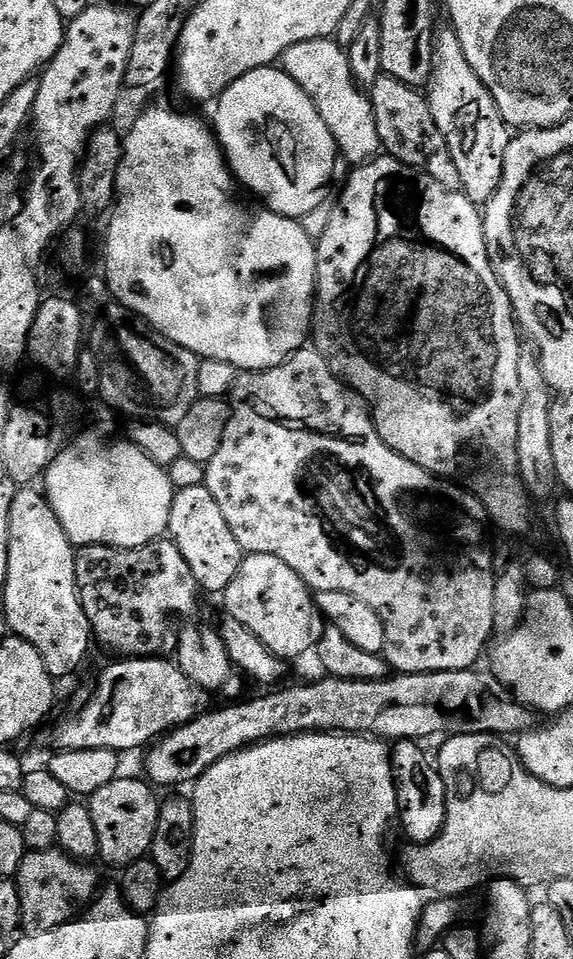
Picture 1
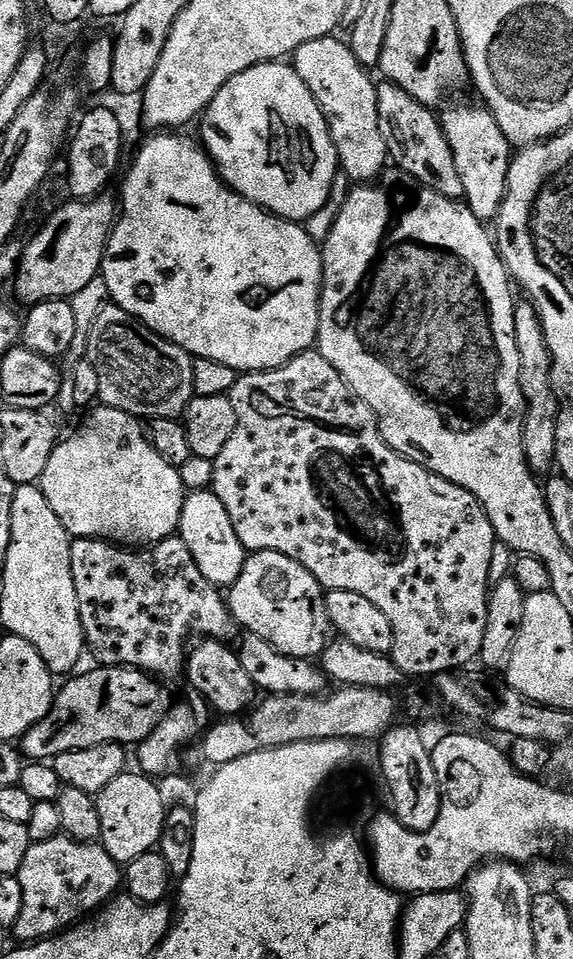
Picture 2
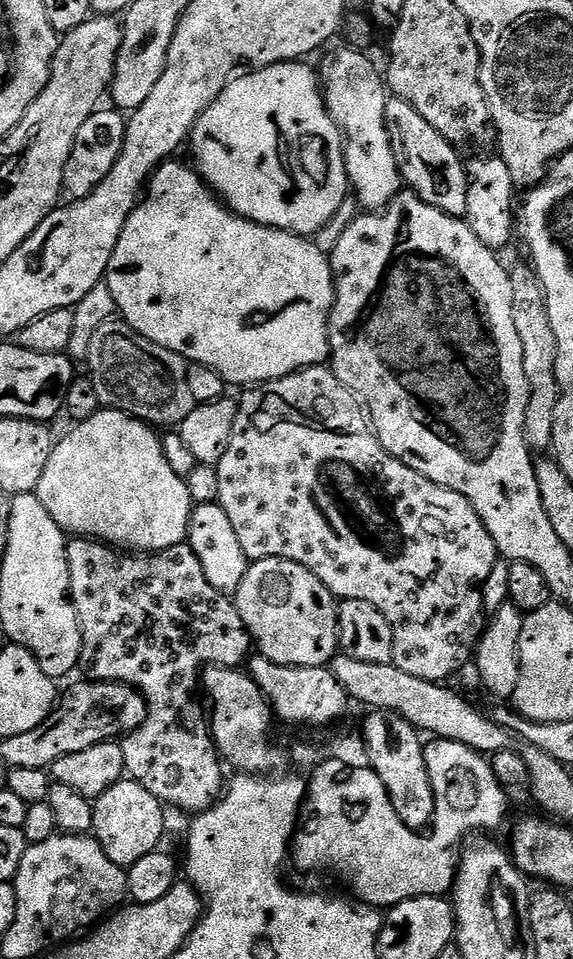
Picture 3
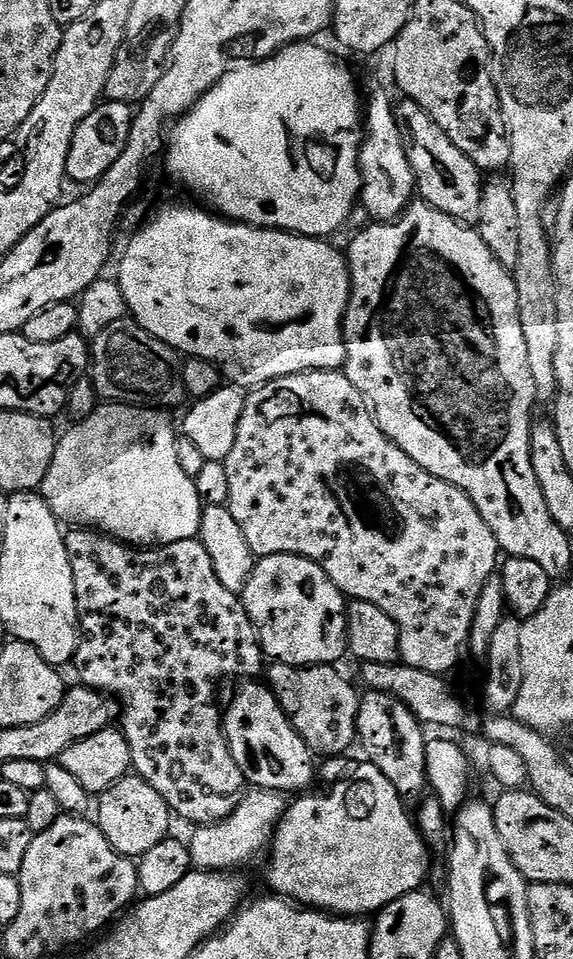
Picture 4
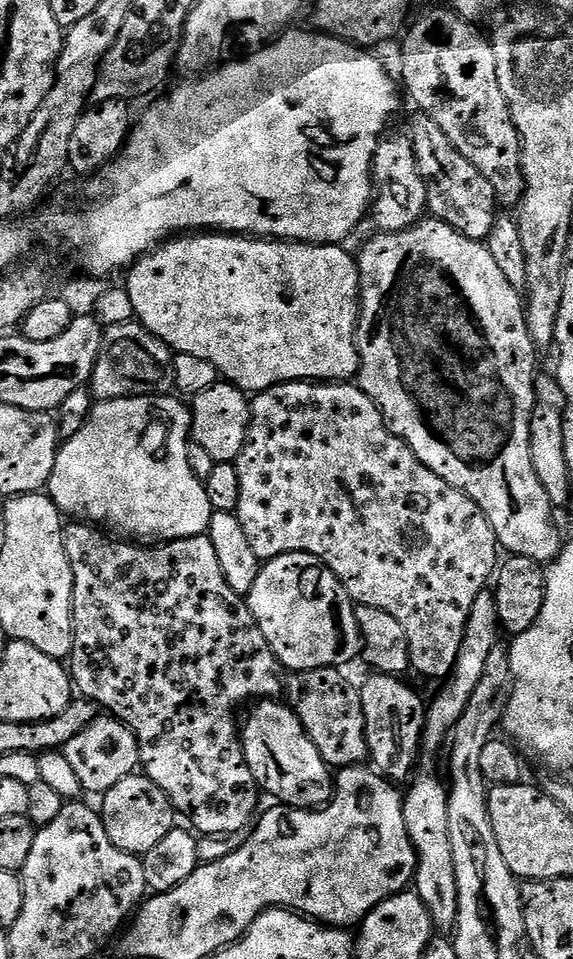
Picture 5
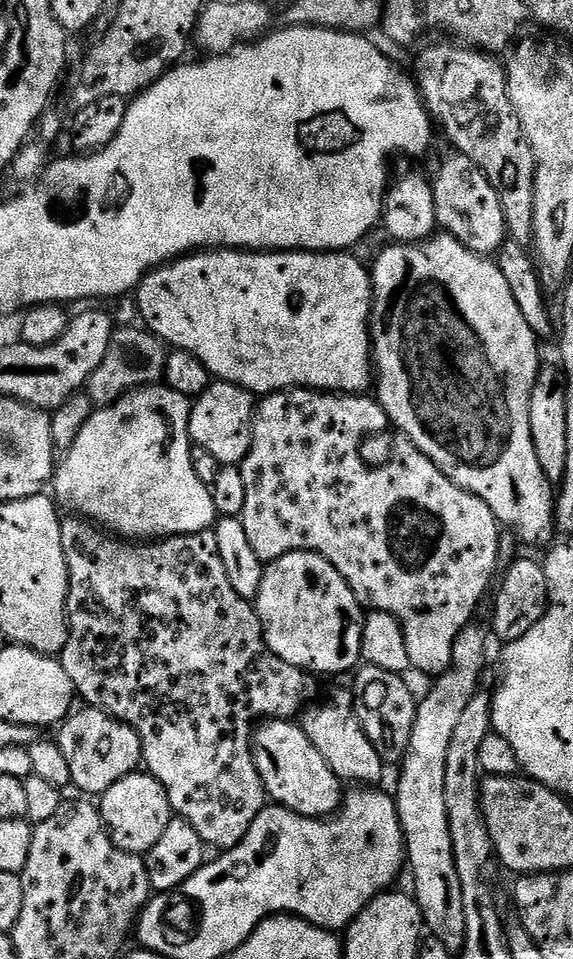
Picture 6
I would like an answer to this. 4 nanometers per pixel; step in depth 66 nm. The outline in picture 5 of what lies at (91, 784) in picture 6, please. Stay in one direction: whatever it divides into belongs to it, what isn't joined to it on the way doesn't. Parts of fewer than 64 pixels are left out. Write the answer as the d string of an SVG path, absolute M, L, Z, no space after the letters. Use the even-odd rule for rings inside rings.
M108 714L97 715L96 720L64 744L62 751L88 794L109 792L118 786L118 782L122 782L122 778L133 775L140 768L140 747L135 734L121 720Z

